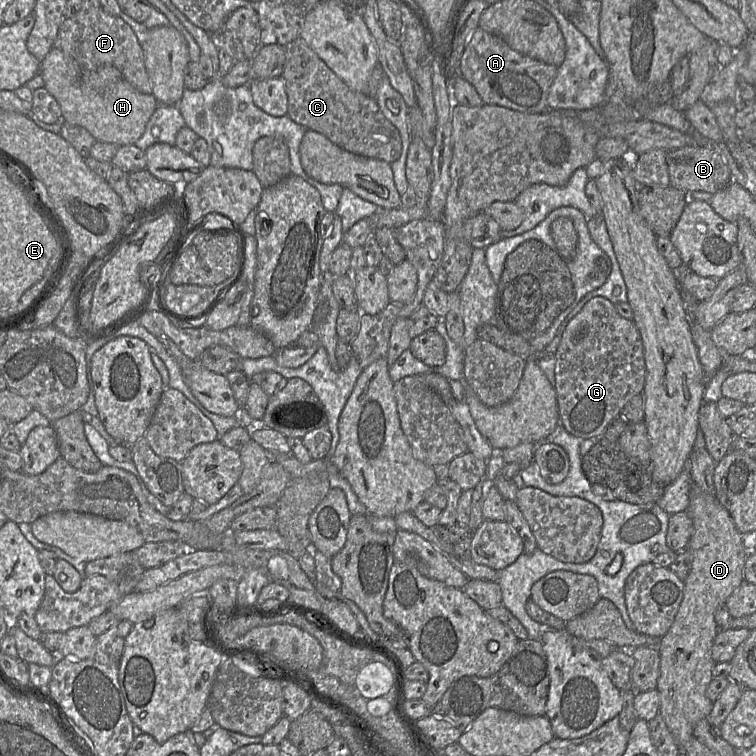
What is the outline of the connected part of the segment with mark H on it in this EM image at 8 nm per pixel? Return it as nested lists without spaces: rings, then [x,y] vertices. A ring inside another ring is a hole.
[[[52,47],[40,64],[39,73],[44,88],[56,99],[62,119],[87,129],[97,141],[119,146],[134,144],[144,133],[145,127],[159,105],[153,94],[143,94],[123,77],[106,88],[91,88],[83,81],[78,65],[59,48]]]

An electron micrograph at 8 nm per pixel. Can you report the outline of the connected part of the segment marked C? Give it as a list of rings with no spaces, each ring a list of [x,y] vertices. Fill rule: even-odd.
[[[298,37],[285,47],[286,61],[281,77],[288,97],[287,115],[294,122],[323,134],[340,148],[356,155],[388,163],[400,157],[400,133],[384,116],[375,97],[347,86],[303,39]]]

